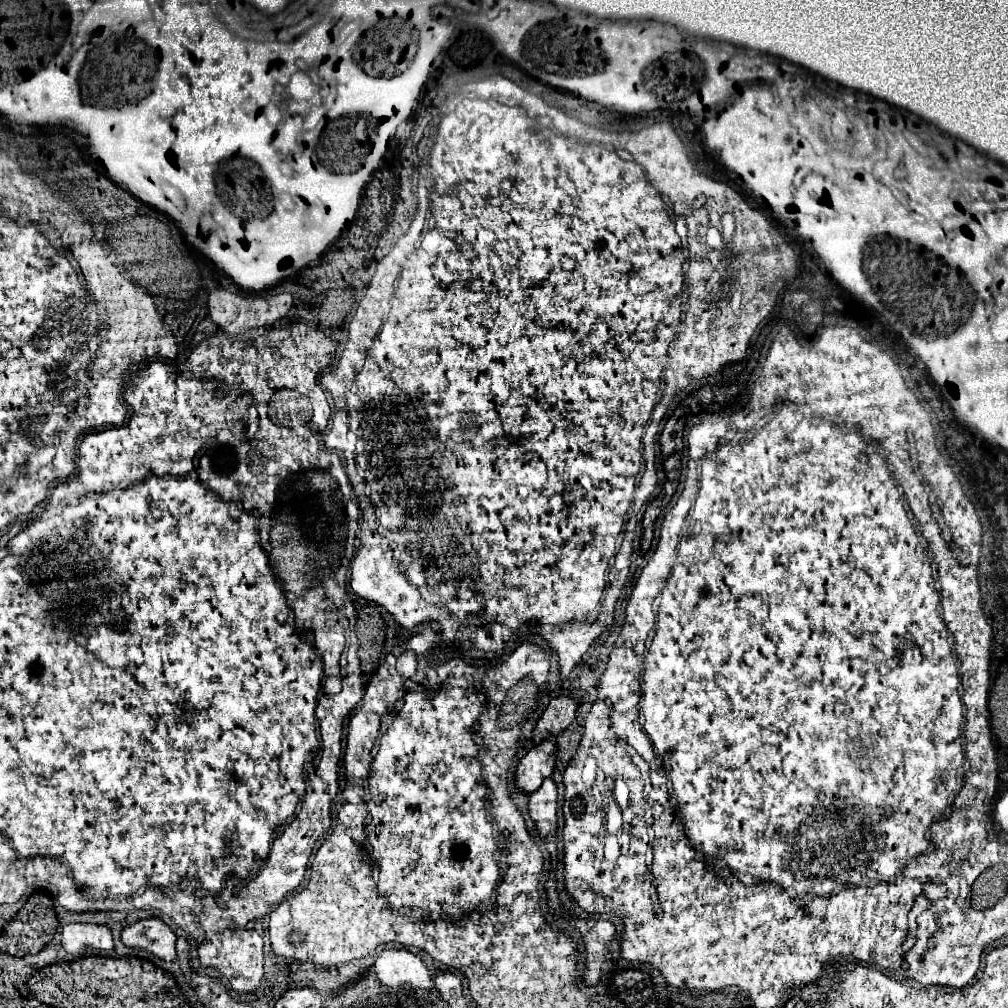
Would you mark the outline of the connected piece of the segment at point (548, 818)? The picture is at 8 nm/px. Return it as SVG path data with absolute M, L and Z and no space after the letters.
M547 778L539 790L529 796L529 814L535 820L539 834L547 840L551 858L555 858L555 836L557 836L557 788Z

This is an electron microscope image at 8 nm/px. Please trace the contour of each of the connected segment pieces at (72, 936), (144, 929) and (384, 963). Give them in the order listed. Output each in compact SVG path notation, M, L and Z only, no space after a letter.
M65 924L61 930L61 944L67 952L79 952L83 948L111 950L113 934L101 924Z
M155 916L141 918L133 924L129 924L123 930L121 940L125 946L147 950L147 952L151 952L167 962L177 960L177 954L175 954L177 936L161 918L155 918Z
M405 948L383 950L375 960L377 978L391 988L427 988L431 990L433 976L429 974L423 958Z

